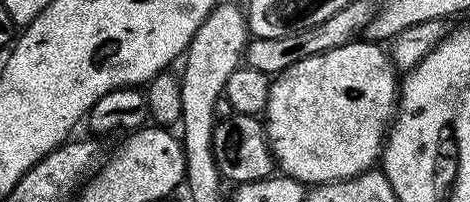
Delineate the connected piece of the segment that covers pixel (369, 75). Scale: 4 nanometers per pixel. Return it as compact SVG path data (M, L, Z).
M362 41L308 56L271 81L264 125L277 169L285 177L303 184L343 182L379 161L396 113L400 78L385 49Z

